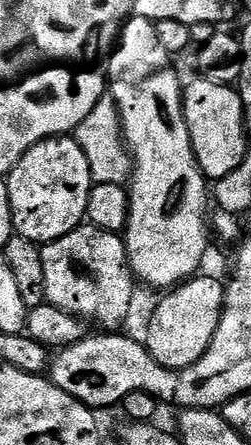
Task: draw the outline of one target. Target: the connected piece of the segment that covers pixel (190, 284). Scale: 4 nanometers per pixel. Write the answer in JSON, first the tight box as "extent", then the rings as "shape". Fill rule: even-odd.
{"extent":[149,275,225,369],"shape":[[[194,275],[166,292],[149,321],[149,354],[168,369],[191,367],[211,347],[211,339],[215,339],[225,309],[225,285],[213,277],[201,276]]]}

